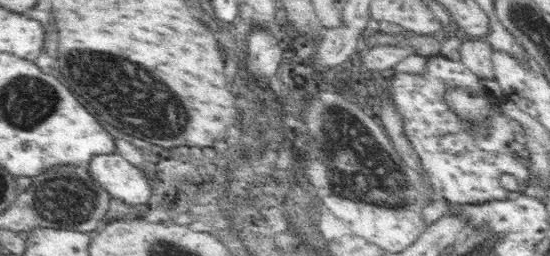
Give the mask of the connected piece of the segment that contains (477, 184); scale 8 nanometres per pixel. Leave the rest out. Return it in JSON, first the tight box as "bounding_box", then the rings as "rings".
{"bounding_box":[391,55,530,204],"rings":[[[434,55],[426,58],[425,74],[413,74],[409,72],[399,72],[393,76],[391,93],[396,104],[396,111],[400,114],[404,124],[404,135],[407,141],[411,143],[413,151],[417,153],[423,171],[429,177],[431,184],[431,192],[438,198],[448,200],[455,204],[483,204],[483,202],[491,202],[491,200],[515,200],[519,198],[524,191],[511,192],[505,190],[500,182],[502,174],[513,175],[519,184],[528,189],[528,181],[530,174],[528,166],[524,166],[521,153],[526,151],[526,141],[523,127],[510,116],[501,111],[500,103],[495,102],[493,106],[493,114],[483,120],[483,122],[475,122],[475,126],[470,126],[466,120],[459,118],[447,106],[444,94],[449,87],[463,87],[469,89],[471,93],[481,93],[489,99],[495,99],[488,94],[480,84],[480,77],[471,72],[461,61],[452,61],[442,55]]]}

